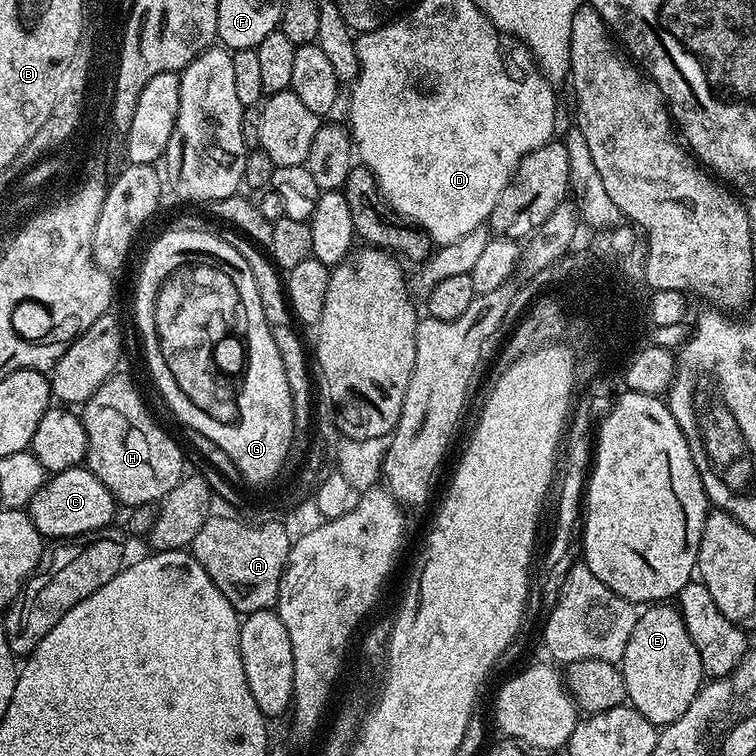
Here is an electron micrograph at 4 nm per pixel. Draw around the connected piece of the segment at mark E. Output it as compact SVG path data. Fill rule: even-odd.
M668 602L645 607L637 615L634 630L630 630L630 642L626 642L626 654L618 667L626 682L627 703L657 726L682 718L686 706L694 702L706 680L698 646L694 646L686 630L680 609Z

